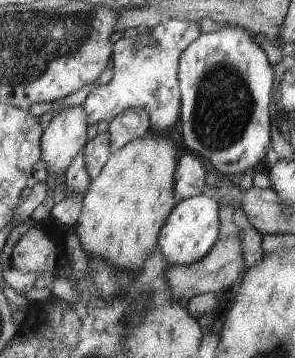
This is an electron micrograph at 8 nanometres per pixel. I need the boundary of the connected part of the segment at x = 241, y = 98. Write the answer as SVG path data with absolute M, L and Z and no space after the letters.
M228 26L202 34L182 54L179 80L182 84L182 137L185 147L208 160L219 176L237 180L246 172L260 170L272 147L272 115L275 66L270 65L264 49L241 26Z

